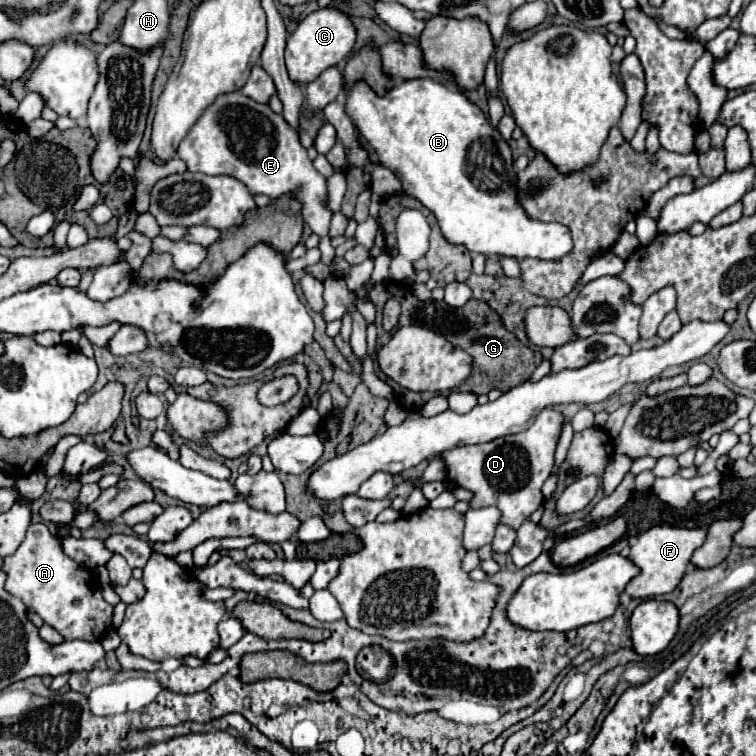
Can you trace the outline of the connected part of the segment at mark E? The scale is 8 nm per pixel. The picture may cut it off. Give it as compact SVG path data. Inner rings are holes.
M241 91L219 95L197 119L193 129L181 141L177 157L187 163L191 173L205 175L229 175L247 185L249 193L263 193L271 199L299 189L299 199L303 203L305 223L321 237L319 249L323 253L321 261L329 265L335 257L335 249L327 237L329 221L333 211L327 207L327 181L315 171L307 157L307 149L299 143L299 131L287 127L283 115L277 115L269 105L255 103L247 99Z

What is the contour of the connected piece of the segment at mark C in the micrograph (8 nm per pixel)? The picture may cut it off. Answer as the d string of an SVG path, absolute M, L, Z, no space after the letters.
M323 7L323 9L313 11L297 25L297 29L287 39L285 63L287 63L289 77L293 81L299 81L301 85L317 79L321 71L337 65L351 53L355 39L357 39L357 31L351 17L339 11L337 7Z

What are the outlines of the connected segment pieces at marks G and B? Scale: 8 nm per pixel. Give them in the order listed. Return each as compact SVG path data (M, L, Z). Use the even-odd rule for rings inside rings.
M377 283L371 289L371 303L377 309L377 329L379 331L381 331L383 305L391 297L395 297L401 303L399 327L405 327L405 325L427 327L427 329L443 335L449 343L467 351L473 357L473 371L467 377L467 381L457 387L457 391L473 391L477 395L485 395L493 387L499 387L505 393L511 387L527 381L533 375L533 371L539 367L539 363L543 361L539 351L533 351L533 349L525 347L523 343L517 341L517 337L513 333L509 333L503 327L499 315L495 311L491 311L491 307L487 303L477 301L477 299L469 299L467 305L463 305L459 309L453 309L445 301L441 301L441 303L437 303L433 299L419 301L419 299L415 299L411 289L405 291L405 295L393 295L391 293L391 283ZM515 347L517 347L517 361L515 361Z
M407 79L393 87L387 95L375 95L367 83L355 83L351 91L345 91L345 111L355 123L357 131L367 139L379 161L395 171L403 183L403 191L419 199L439 221L441 233L449 243L461 243L469 251L477 251L489 257L537 257L537 259L561 259L571 251L573 241L569 229L561 223L531 221L517 205L515 195L515 171L513 157L507 141L497 129L491 127L483 111L473 105L461 91L455 91L433 79Z

